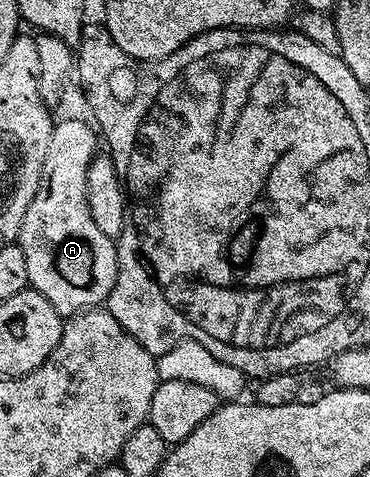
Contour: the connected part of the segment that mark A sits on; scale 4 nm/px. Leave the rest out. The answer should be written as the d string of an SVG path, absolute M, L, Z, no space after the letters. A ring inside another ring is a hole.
M60 119L55 123L38 189L24 214L16 241L24 250L29 287L44 294L64 318L105 305L118 273L115 241L96 227L88 210L88 166L99 151L100 136L87 124L82 120Z

